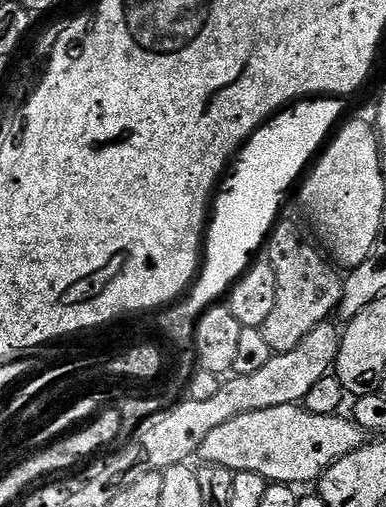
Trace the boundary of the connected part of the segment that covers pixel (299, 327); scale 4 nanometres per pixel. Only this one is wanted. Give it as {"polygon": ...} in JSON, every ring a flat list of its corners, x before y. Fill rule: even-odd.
{"polygon":[[280,220,265,242,266,260,271,262,277,275,277,303,273,303,273,312,261,326,272,354,293,351,313,327,328,320,338,310,339,300,343,297,343,277,340,270,320,253,309,242,303,241,291,221]]}

